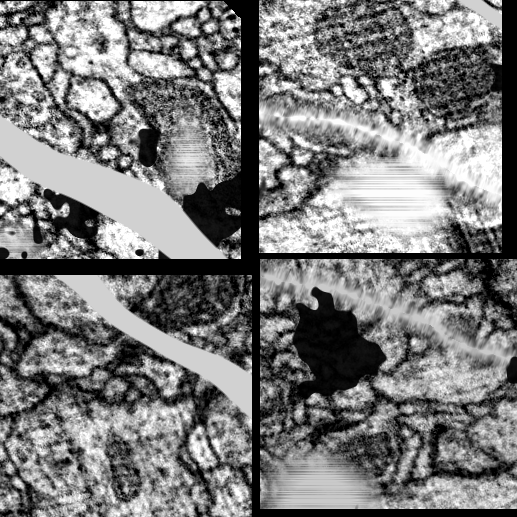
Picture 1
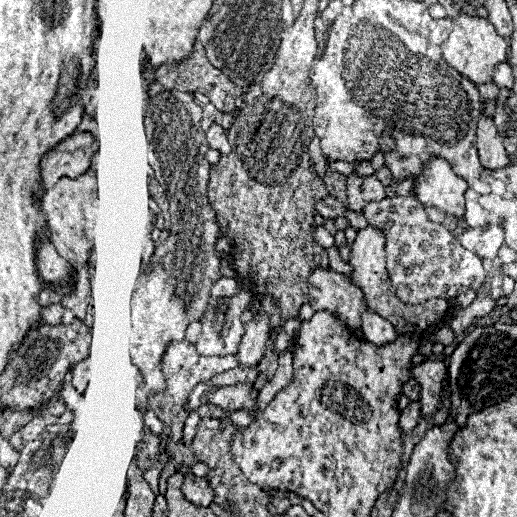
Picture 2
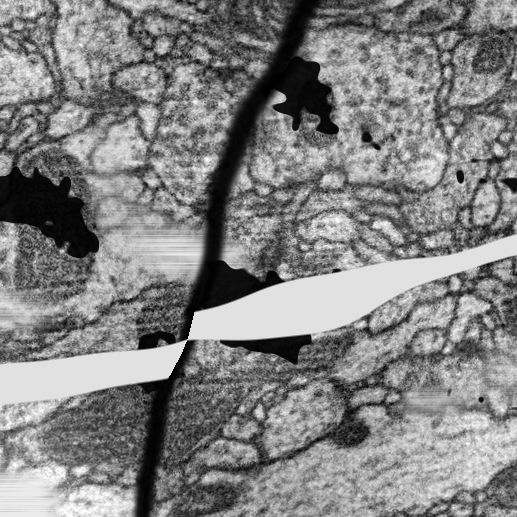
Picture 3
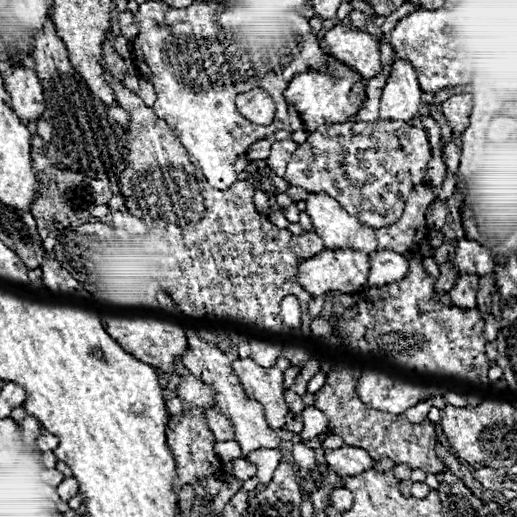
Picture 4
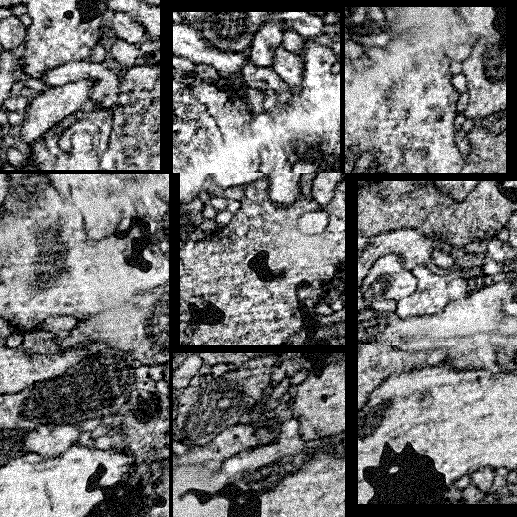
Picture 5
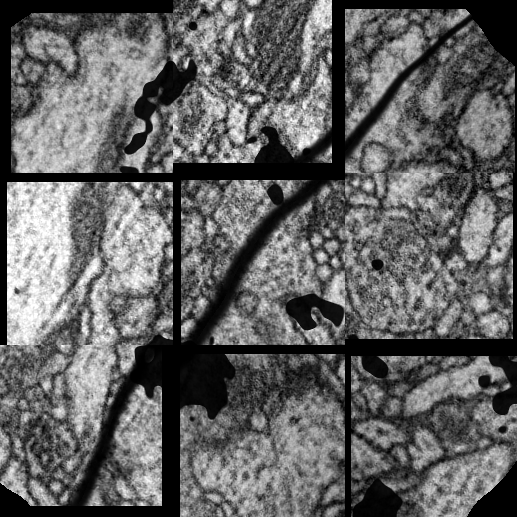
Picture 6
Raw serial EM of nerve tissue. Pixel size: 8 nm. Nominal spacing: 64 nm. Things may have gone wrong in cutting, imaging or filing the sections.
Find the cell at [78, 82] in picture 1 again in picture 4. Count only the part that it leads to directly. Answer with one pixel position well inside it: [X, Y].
[335, 94]

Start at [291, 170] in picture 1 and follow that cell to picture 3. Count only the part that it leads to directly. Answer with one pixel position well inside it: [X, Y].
[221, 452]

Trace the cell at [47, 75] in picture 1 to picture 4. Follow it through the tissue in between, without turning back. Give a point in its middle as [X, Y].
[401, 98]

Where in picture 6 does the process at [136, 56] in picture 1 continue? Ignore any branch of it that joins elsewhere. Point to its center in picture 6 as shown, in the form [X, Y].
[474, 236]

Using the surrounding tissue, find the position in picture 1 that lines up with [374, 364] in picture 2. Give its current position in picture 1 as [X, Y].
[164, 437]

